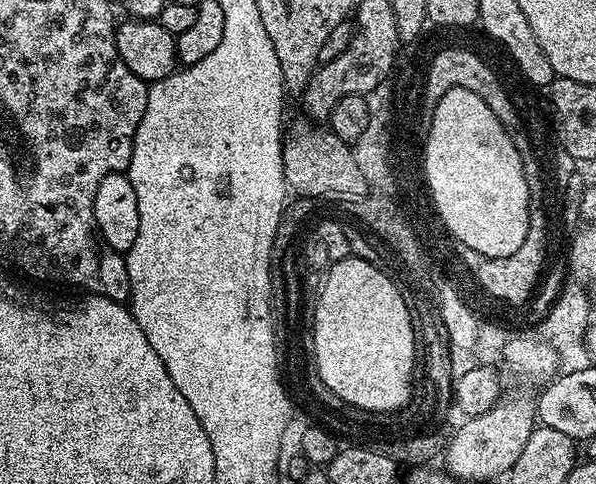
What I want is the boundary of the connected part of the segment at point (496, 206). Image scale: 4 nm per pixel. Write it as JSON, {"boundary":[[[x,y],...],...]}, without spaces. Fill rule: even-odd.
{"boundary":[[[449,90],[433,105],[432,112],[435,113],[429,116],[427,145],[422,160],[429,174],[429,186],[435,188],[440,221],[451,227],[465,246],[477,250],[477,254],[497,257],[506,251],[514,251],[521,243],[515,238],[515,226],[519,224],[515,218],[515,168],[523,164],[512,133],[503,127],[493,110],[473,94],[473,90]]]}

